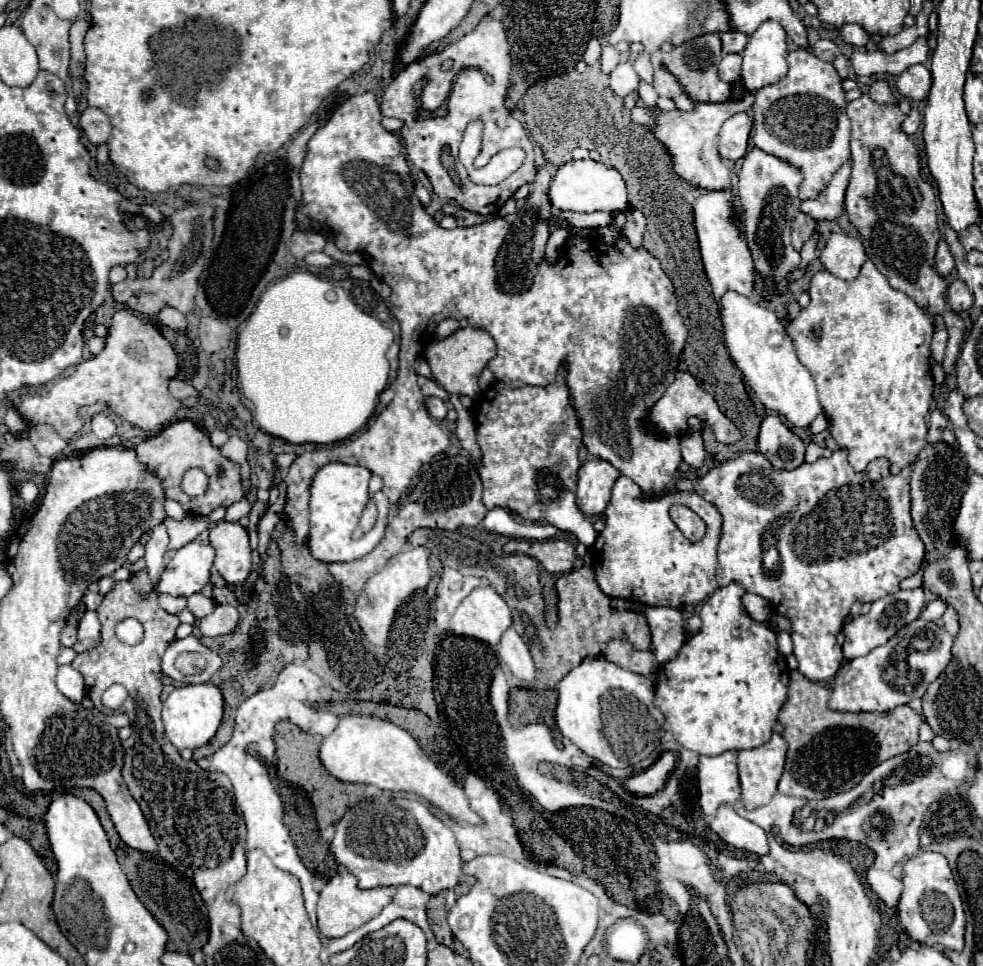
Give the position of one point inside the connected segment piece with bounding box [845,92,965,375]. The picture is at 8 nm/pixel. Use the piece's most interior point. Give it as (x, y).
(894, 210)

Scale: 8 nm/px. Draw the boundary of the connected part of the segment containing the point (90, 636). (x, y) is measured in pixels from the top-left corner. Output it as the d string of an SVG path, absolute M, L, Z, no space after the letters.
M85 612L85 616L79 620L79 632L77 642L73 644L75 652L87 652L99 644L101 638L101 624L97 620L95 612Z

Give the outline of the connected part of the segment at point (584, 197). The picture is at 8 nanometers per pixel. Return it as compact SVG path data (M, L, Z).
M569 160L557 168L547 196L551 206L557 210L575 210L575 212L609 212L617 214L627 210L627 188L621 174L615 168L597 164L593 160Z

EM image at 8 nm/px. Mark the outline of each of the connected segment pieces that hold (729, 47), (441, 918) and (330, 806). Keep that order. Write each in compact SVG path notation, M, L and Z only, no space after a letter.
M725 32L721 34L721 44L725 54L739 54L747 44L747 36L743 32Z
M439 894L439 896L433 896L431 898L431 904L427 904L427 916L429 916L429 924L431 924L431 930L435 934L435 940L443 946L449 946L453 948L455 946L455 938L449 930L449 924L447 924L447 902L445 902L447 894Z
M287 720L277 722L277 726L275 726L277 774L291 784L305 788L305 792L309 794L309 798L315 806L315 818L317 818L319 830L325 830L327 826L339 822L349 806L357 804L363 798L365 786L363 784L345 784L341 780L335 780L333 776L329 776L319 760L319 744L321 744L321 736L303 732L301 728L297 728L295 724L291 724Z

